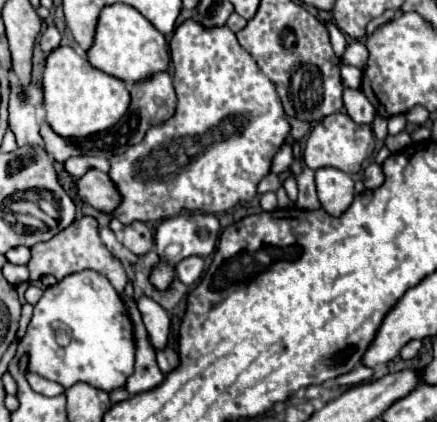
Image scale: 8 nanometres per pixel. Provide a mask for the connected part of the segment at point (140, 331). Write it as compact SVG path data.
M135 300L127 302L127 310L129 310L129 316L131 316L131 322L133 322L133 334L135 334L135 344L137 344L135 372L129 376L127 386L125 386L127 392L133 396L133 394L147 392L153 386L159 386L165 380L165 376L159 370L155 350L153 350L153 346L147 338L145 326L141 322L141 314L137 310L137 302Z

